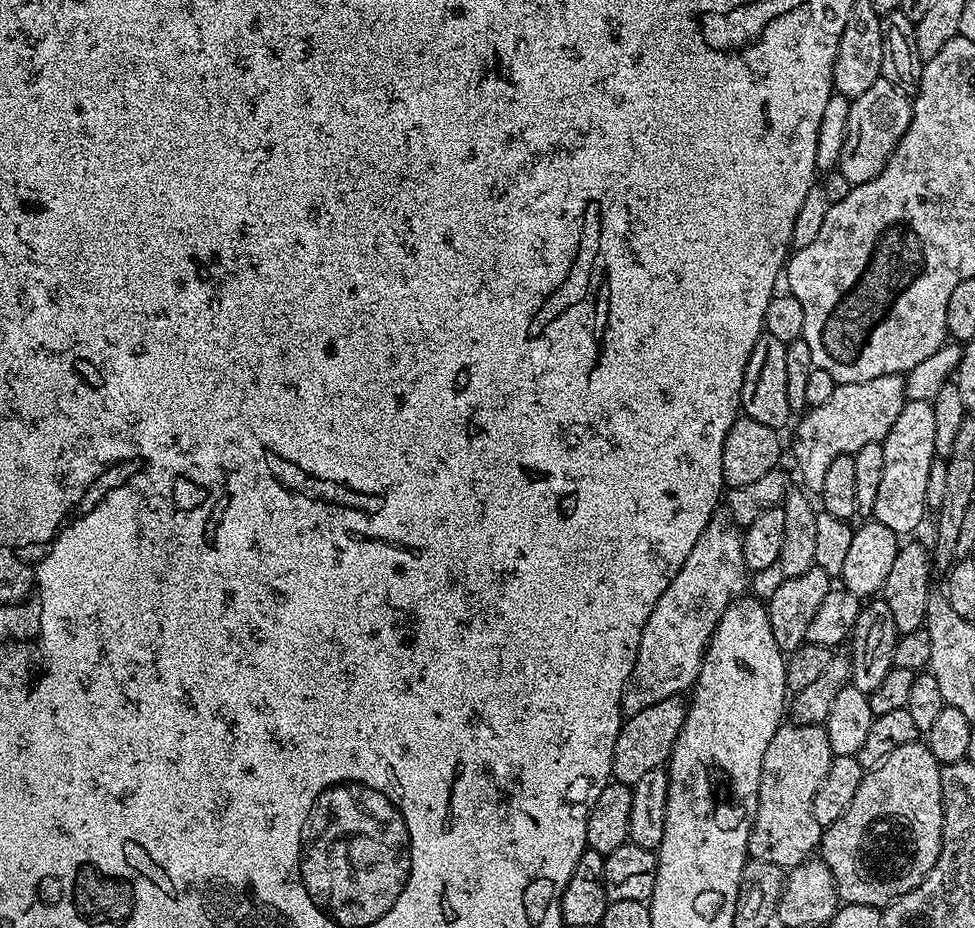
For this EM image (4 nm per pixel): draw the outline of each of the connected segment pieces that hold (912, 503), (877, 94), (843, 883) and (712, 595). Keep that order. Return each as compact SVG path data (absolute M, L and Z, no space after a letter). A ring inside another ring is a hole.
M905 399L902 414L882 441L882 482L874 501L872 516L881 524L904 538L924 520L928 508L928 483L932 480L932 463L938 457L934 446L934 410L931 400Z
M883 78L876 80L870 90L855 96L850 103L850 118L846 118L846 138L842 142L839 172L846 174L853 186L873 180L886 166L902 134L906 134L911 117L910 97Z
M927 743L890 750L881 764L865 771L862 786L842 818L823 829L818 856L834 874L836 893L843 903L883 909L930 874L942 850L941 767Z
M713 518L706 530L702 530L682 570L678 570L662 598L658 598L650 618L646 618L634 670L624 694L622 708L625 713L631 714L646 706L654 706L654 702L680 696L695 685L704 661L704 651L708 649L722 614L733 600L745 595L749 587L750 569L742 554L741 529L731 519L720 519Z

